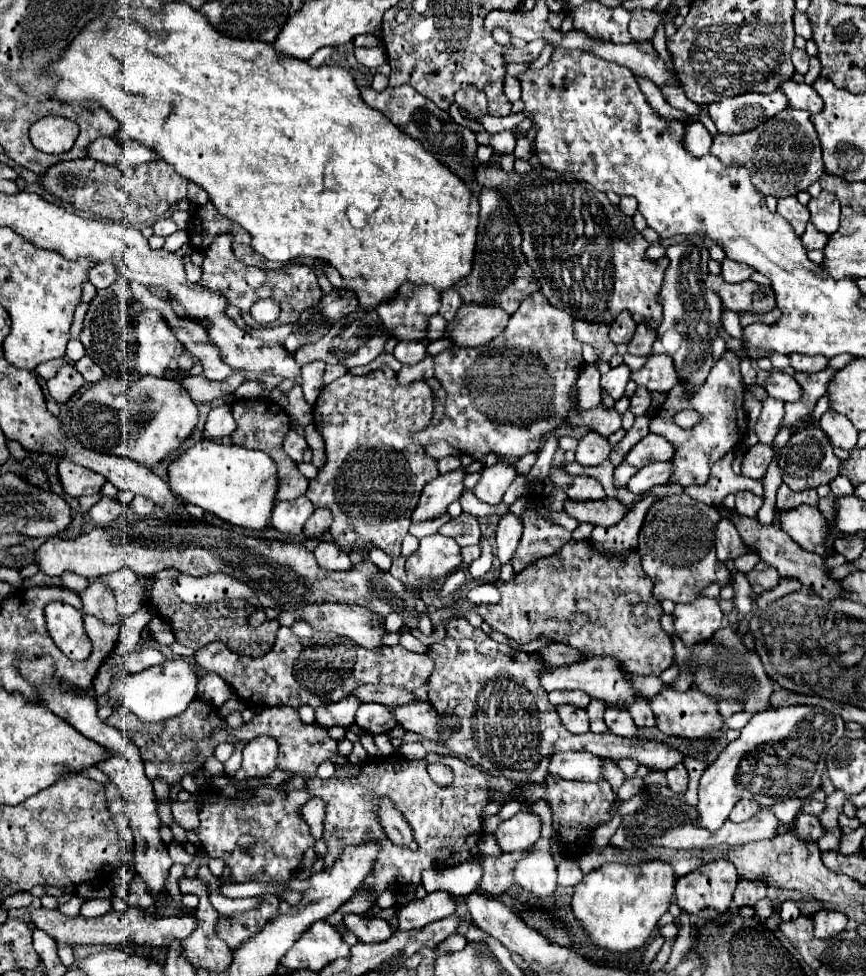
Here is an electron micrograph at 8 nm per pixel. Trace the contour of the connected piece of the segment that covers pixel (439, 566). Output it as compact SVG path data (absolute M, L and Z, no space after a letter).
M440 533L424 537L420 541L418 551L414 551L406 559L406 573L408 583L418 589L416 581L420 577L442 579L456 571L462 565L460 545L452 537L444 537Z

